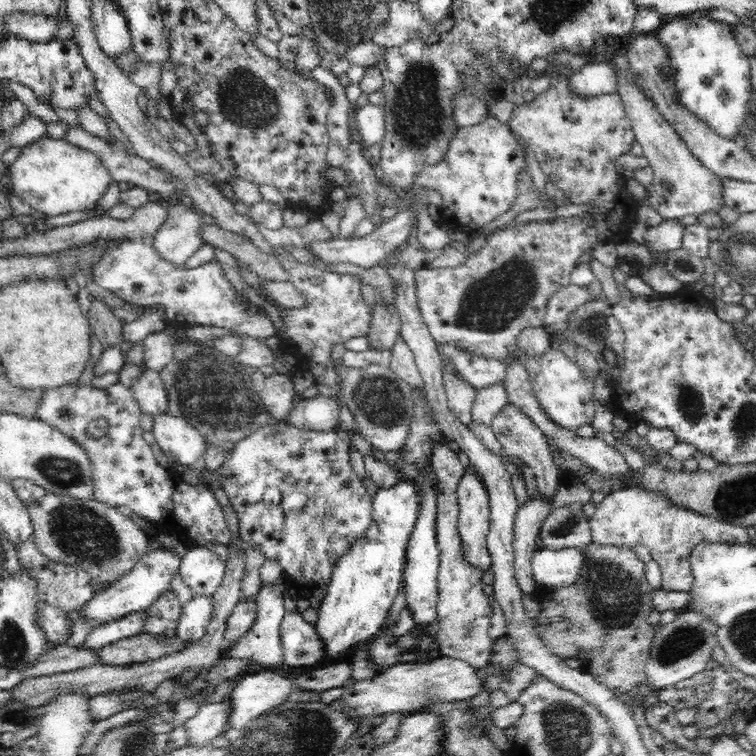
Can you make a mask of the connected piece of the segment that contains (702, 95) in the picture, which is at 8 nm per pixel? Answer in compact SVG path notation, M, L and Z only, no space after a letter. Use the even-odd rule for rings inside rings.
M678 15L665 19L654 35L668 49L669 65L677 72L675 88L679 92L679 100L717 134L737 140L751 96L751 72L748 55L732 35L732 24L733 21L714 21L708 15ZM722 90L727 92L725 101L720 97Z

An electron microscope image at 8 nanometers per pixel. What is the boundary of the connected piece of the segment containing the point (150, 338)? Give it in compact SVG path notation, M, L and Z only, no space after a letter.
M163 331L150 333L141 341L144 348L143 369L160 372L174 358L175 344Z

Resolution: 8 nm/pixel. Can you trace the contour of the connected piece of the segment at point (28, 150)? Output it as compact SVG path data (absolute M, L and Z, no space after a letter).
M44 136L29 145L21 147L20 154L10 165L10 181L13 192L28 206L44 216L58 216L70 212L94 209L98 200L108 191L113 179L100 157L93 152L80 148L78 145L64 139L52 139Z

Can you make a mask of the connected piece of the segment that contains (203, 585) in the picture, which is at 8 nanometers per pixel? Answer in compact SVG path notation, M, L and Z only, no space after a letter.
M191 546L181 559L179 574L193 594L212 597L225 575L220 556L207 547Z

